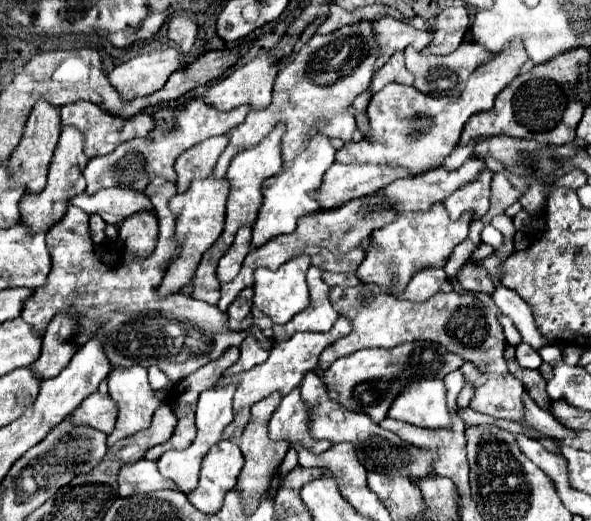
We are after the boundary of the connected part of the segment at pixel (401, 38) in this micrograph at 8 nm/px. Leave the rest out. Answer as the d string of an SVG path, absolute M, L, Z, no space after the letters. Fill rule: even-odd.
M384 16L384 18L380 18L372 24L374 32L378 34L378 42L380 42L380 56L378 56L378 62L376 62L376 70L380 66L384 66L396 50L404 50L410 44L416 50L422 50L432 42L430 32L416 30L410 24L404 24L404 22L398 22L398 20L388 20L388 18L390 16Z

